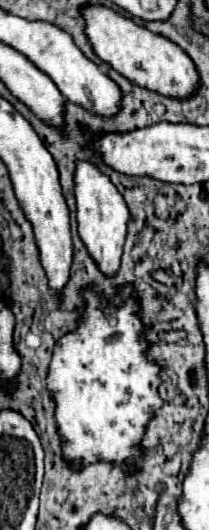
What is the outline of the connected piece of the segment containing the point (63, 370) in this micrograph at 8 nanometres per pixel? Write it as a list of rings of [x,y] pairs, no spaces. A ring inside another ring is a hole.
[[[122,287],[122,291],[114,299],[114,309],[110,313],[98,311],[96,295],[86,293],[86,315],[74,333],[64,335],[54,349],[54,357],[48,371],[48,391],[56,399],[56,423],[62,435],[62,451],[64,457],[76,467],[78,463],[94,463],[98,459],[104,461],[124,461],[130,455],[138,455],[136,445],[140,443],[146,423],[154,409],[162,405],[158,395],[158,365],[148,363],[144,357],[146,343],[140,339],[142,321],[134,317],[138,305],[136,299],[130,297],[130,287]]]

